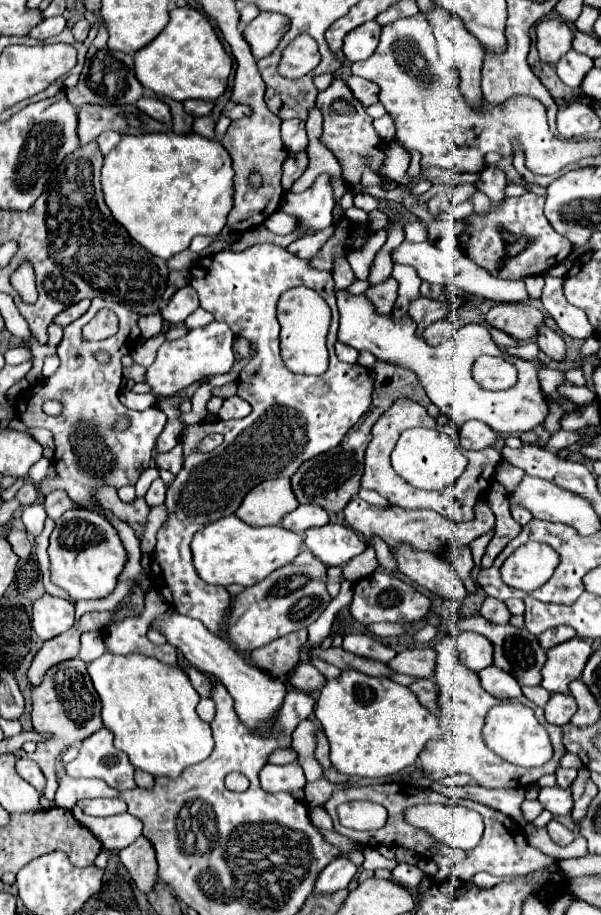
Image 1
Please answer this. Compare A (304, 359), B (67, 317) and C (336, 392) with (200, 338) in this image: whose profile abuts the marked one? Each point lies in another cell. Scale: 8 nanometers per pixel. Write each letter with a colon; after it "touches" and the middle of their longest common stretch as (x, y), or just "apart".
A: apart
B: apart
C: touches (227, 325)

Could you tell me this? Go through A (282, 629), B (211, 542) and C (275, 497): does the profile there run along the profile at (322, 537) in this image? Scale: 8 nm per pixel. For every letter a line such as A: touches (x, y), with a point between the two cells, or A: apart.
A: touches (316, 557)
B: touches (303, 541)
C: apart

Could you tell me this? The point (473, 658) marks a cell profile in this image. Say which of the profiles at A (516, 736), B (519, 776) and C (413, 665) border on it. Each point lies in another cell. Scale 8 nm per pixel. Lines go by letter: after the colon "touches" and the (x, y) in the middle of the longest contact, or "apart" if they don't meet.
A: apart
B: touches (467, 667)
C: apart

